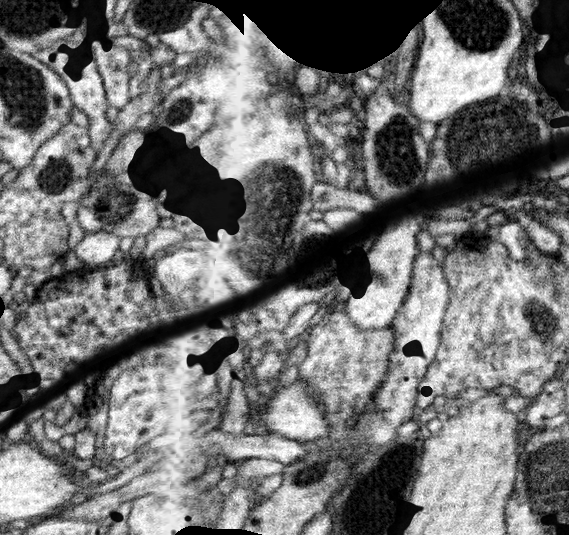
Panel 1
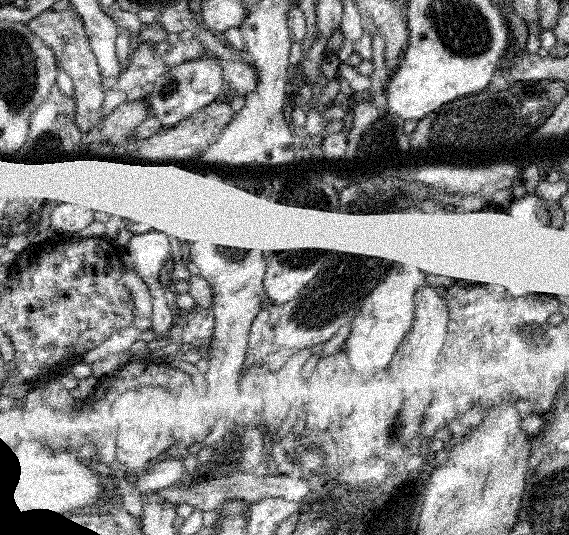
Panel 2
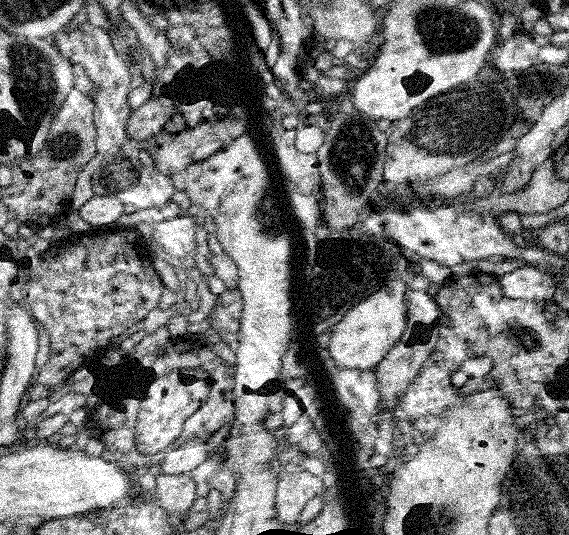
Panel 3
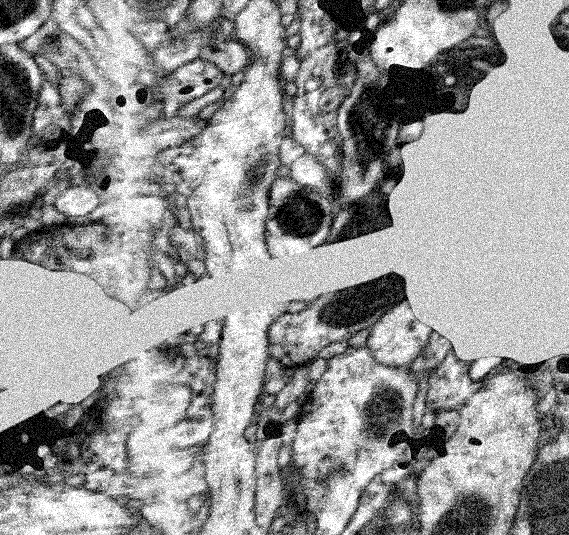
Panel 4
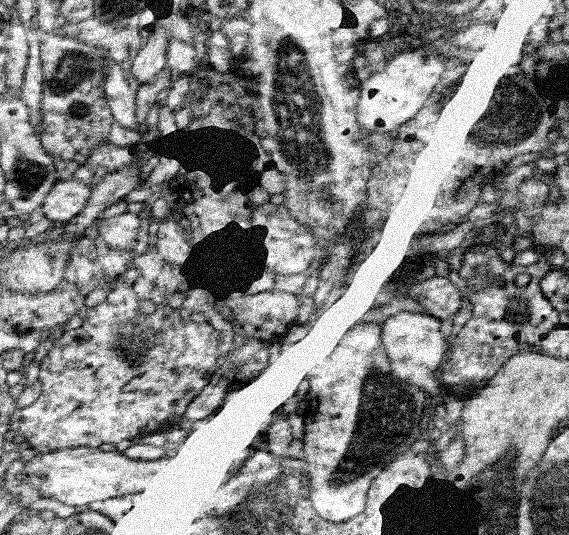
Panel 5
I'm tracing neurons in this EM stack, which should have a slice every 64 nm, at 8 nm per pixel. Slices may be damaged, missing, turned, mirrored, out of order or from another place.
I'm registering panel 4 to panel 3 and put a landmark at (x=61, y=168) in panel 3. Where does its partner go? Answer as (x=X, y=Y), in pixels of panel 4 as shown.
(x=40, y=161)

